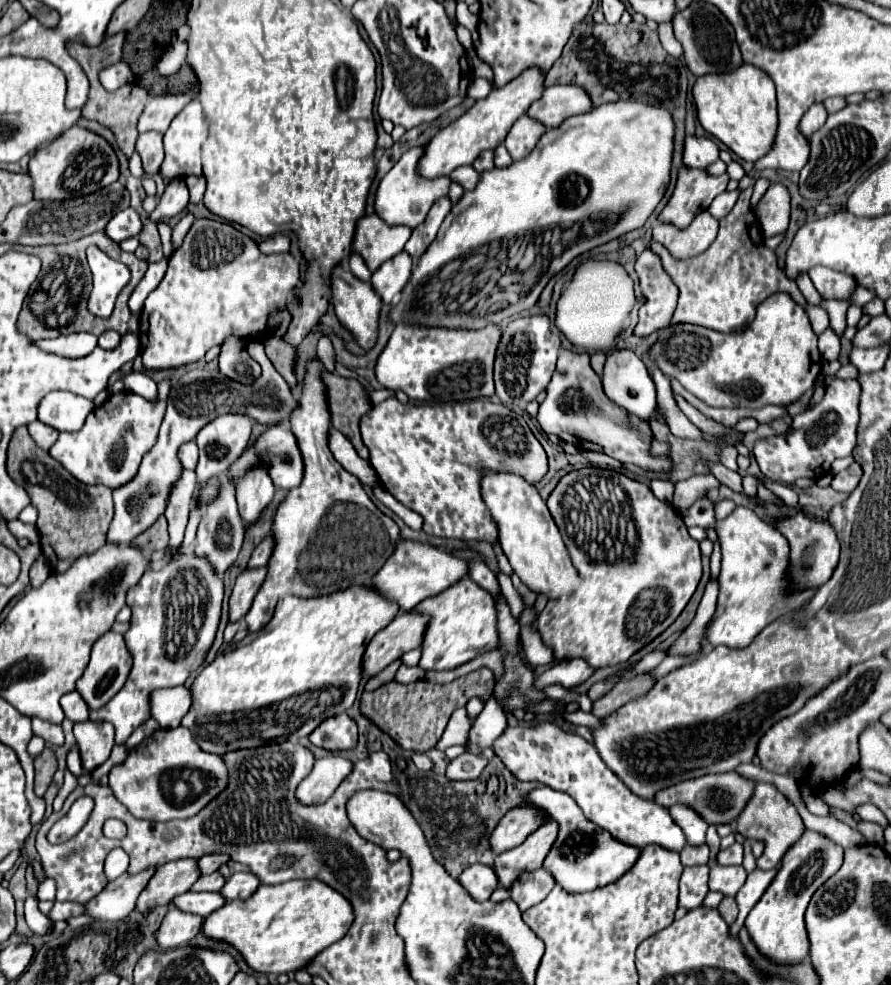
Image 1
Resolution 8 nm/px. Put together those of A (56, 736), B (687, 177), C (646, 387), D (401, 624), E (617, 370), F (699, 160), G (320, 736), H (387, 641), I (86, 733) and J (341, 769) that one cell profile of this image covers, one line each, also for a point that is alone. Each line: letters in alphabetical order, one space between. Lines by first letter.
A
B
C E
D H
F
G
I
J

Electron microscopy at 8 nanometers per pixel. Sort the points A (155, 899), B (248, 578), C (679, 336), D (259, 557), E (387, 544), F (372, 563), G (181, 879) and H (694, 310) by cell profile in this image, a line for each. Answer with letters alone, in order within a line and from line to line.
A G
B
C
D
E F
H

